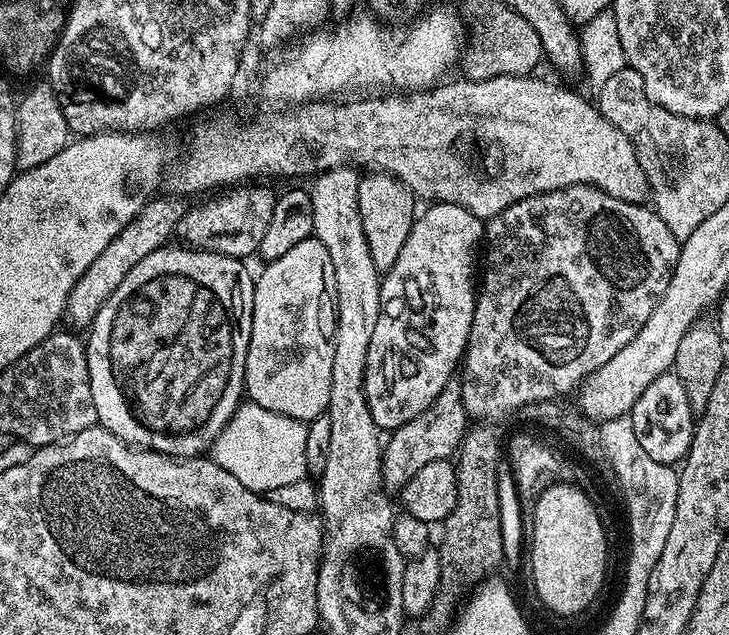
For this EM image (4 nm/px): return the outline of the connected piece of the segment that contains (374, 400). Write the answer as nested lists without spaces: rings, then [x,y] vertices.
[[[432,202],[425,208],[428,209],[425,212],[423,209],[412,223],[394,266],[383,273],[380,282],[380,313],[378,326],[374,326],[374,338],[370,338],[370,354],[366,354],[364,393],[370,414],[381,430],[401,428],[442,394],[442,386],[453,379],[455,372],[452,371],[455,368],[457,371],[463,361],[476,309],[478,284],[475,279],[472,281],[472,271],[478,268],[476,243],[483,241],[485,221],[453,204]]]

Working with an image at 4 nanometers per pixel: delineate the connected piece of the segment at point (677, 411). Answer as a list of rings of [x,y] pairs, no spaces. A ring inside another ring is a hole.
[[[667,372],[654,378],[654,382],[650,382],[646,390],[642,390],[642,398],[638,398],[630,415],[639,445],[645,447],[655,462],[676,466],[688,455],[691,448],[694,413],[686,398],[686,390],[682,390],[682,382],[675,372]]]

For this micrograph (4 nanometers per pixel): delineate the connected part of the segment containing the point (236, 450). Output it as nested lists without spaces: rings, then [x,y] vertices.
[[[241,402],[236,413],[212,443],[210,459],[226,470],[252,492],[267,494],[280,486],[309,475],[306,464],[306,436],[308,424],[289,416],[266,410],[251,402]]]

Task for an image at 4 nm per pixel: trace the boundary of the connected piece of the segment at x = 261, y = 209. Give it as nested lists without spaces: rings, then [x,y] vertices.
[[[236,186],[225,191],[221,200],[208,200],[205,204],[194,204],[178,222],[176,236],[187,247],[198,248],[202,252],[213,252],[223,256],[233,256],[235,260],[255,257],[260,251],[262,237],[270,226],[274,214],[276,196],[256,186]]]

